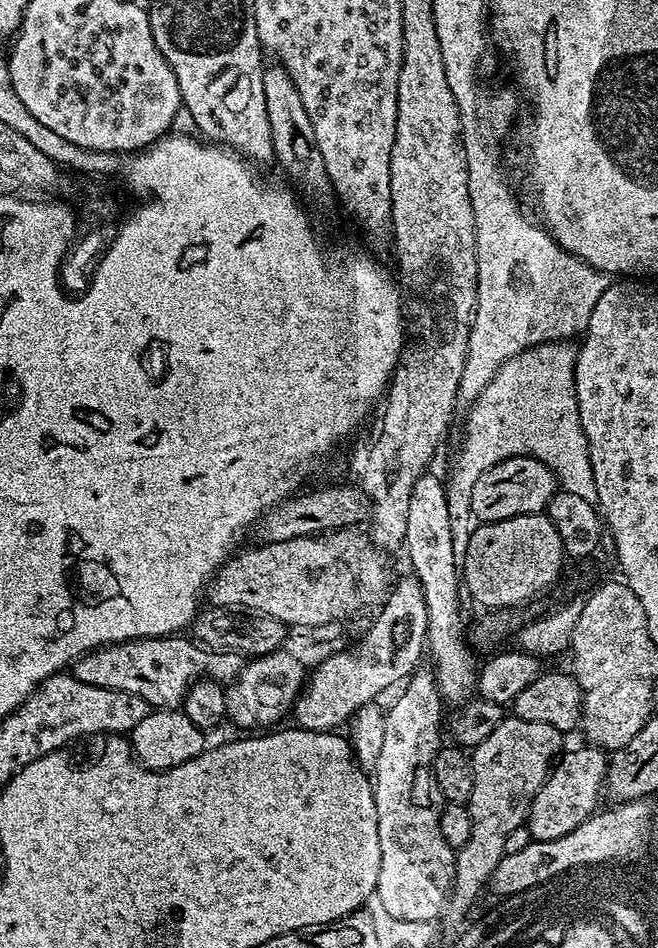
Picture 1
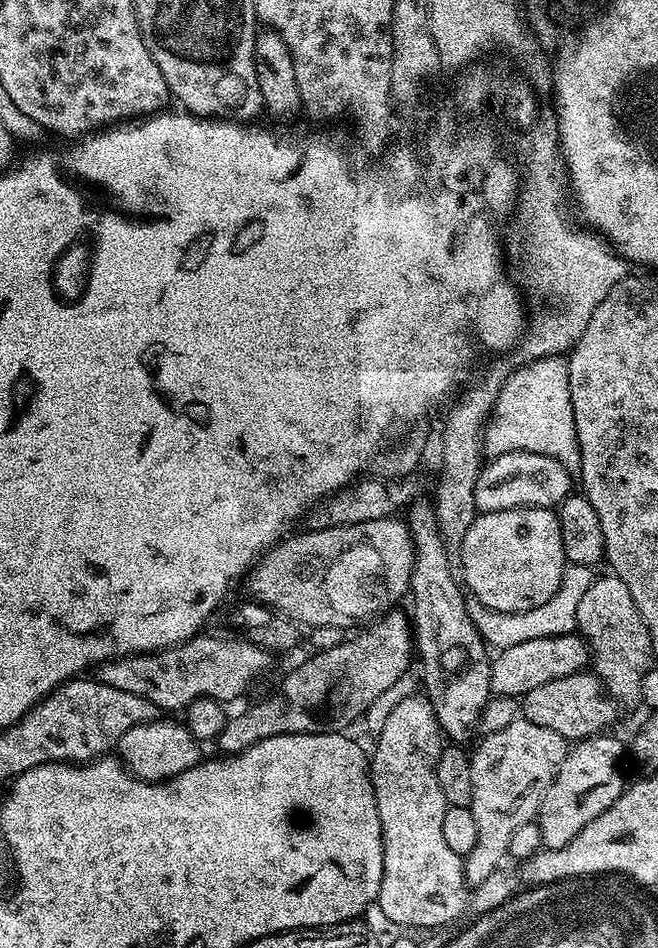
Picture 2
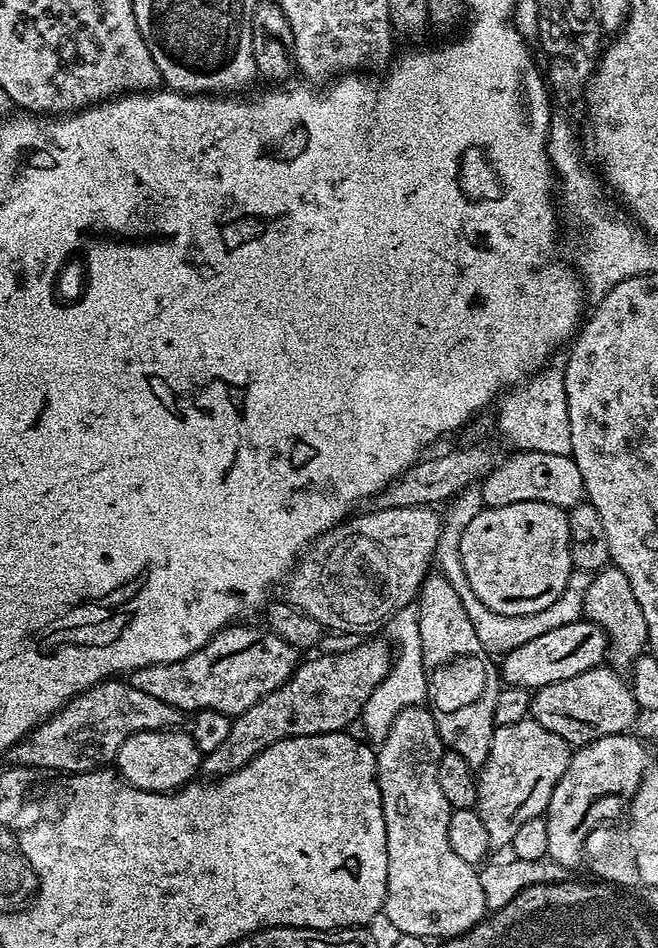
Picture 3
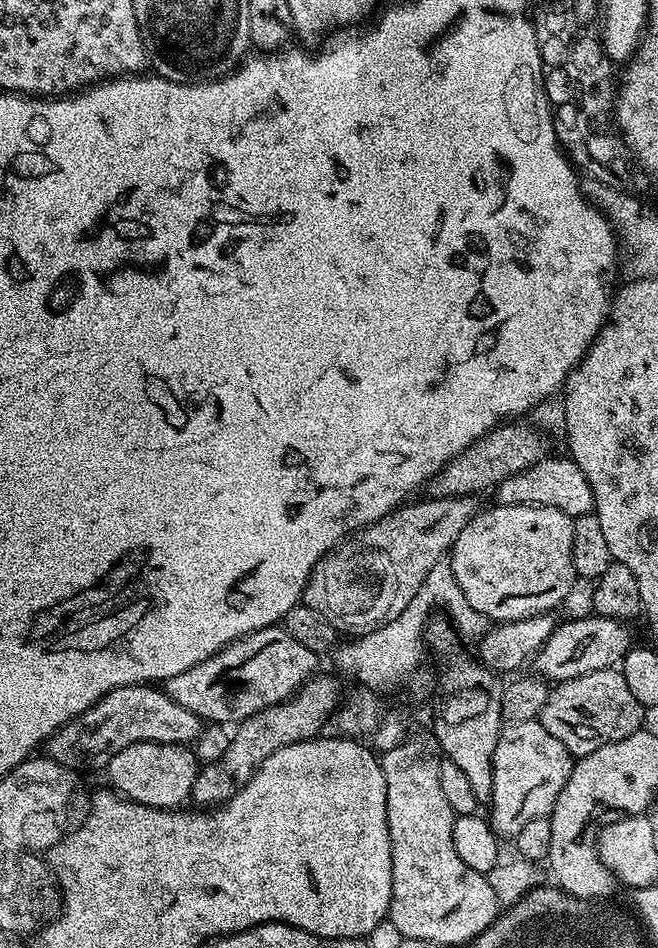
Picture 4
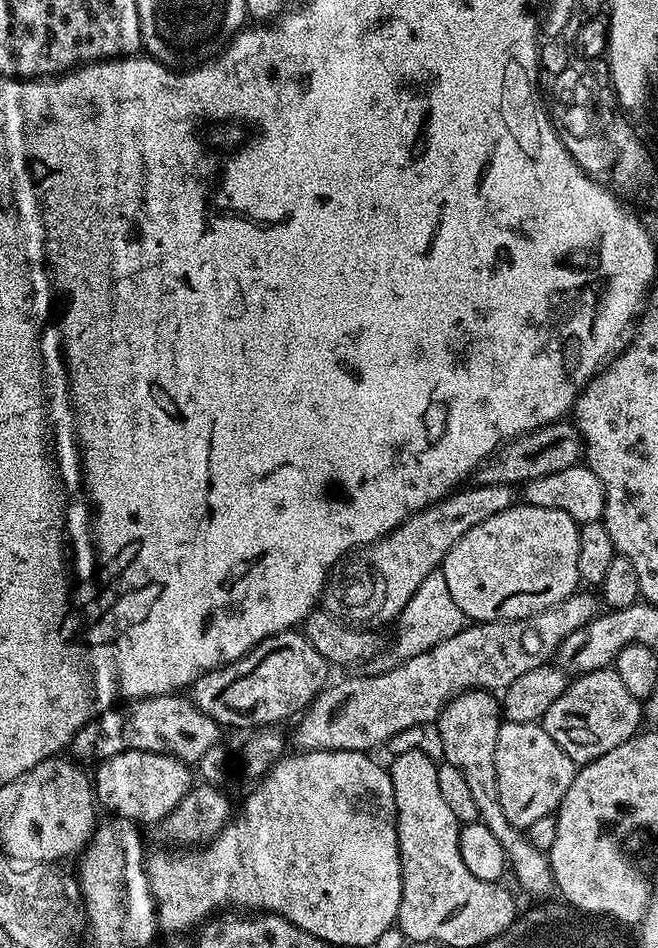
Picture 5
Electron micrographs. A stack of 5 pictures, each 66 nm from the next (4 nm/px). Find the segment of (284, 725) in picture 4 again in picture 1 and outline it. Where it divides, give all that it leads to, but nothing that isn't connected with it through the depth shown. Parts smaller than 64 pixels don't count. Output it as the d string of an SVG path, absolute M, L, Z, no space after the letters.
M389 591L387 602L373 616L376 617L360 644L326 657L313 672L311 669L306 691L292 705L295 727L311 732L339 729L339 724L340 727L347 725L359 708L373 703L387 688L395 689L421 667L423 660L420 659L425 659L428 642L426 610L400 610L400 594Z

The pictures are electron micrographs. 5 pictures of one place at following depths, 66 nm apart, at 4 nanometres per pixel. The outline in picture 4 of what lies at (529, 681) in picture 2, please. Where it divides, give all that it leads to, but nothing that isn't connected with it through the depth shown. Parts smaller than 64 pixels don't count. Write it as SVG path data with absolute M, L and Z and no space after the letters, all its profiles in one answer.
M591 614L576 619L565 619L557 623L543 646L534 657L535 675L549 681L559 682L578 678L587 672L615 668L623 661L628 649L633 647L632 632L622 620L611 620L609 616Z

